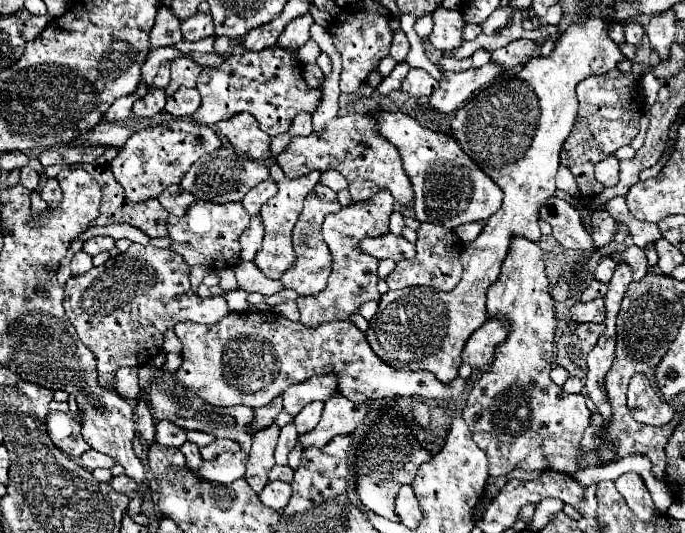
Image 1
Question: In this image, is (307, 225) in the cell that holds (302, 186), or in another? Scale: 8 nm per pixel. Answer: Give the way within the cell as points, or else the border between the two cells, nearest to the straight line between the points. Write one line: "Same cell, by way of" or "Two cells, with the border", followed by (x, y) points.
Two cells, with the border (295, 250), (292, 244), (293, 229), (303, 210), (305, 197), (308, 197), (309, 193), (313, 192), (315, 185), (318, 185), (320, 182)

